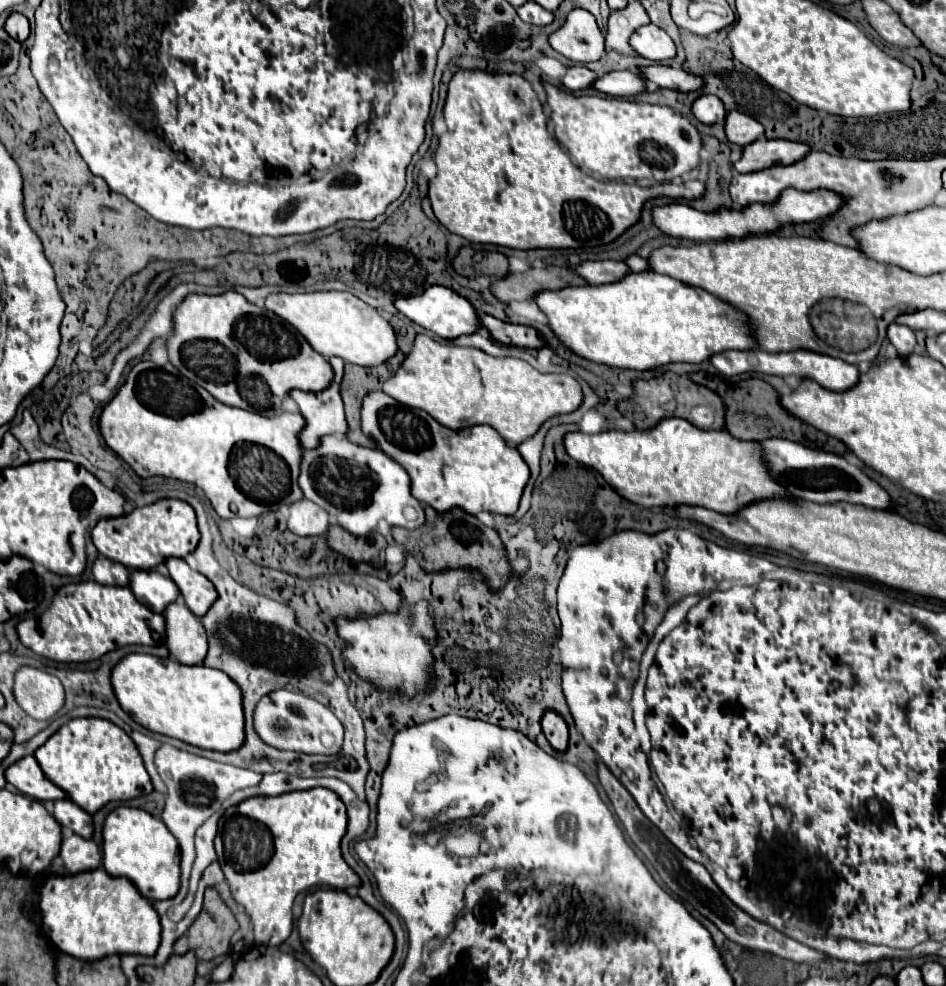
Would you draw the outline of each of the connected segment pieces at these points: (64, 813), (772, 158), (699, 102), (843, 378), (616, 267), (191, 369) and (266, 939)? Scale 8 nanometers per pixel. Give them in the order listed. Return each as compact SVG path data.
M60 799L54 803L54 817L58 819L60 825L70 827L74 833L80 837L92 837L94 825L92 825L92 815L86 813L82 807L78 807L72 799Z
M762 137L744 149L740 161L734 163L734 169L738 173L752 173L752 171L774 167L774 165L790 165L806 157L808 151L810 147L804 143Z
M700 95L694 103L692 103L692 113L698 117L698 121L702 121L704 125L710 123L724 123L726 117L726 109L722 105L722 101L716 95Z
M760 349L724 351L724 353L716 353L710 359L710 363L726 377L734 377L734 375L740 375L740 373L766 373L766 375L780 375L780 377L794 375L798 379L812 379L828 391L848 391L860 379L860 371L858 371L856 365L844 363L842 359L834 359L834 357L828 355L802 351L802 349L794 351L794 353L766 353L766 351L760 351Z
M586 261L580 263L578 273L590 285L604 285L604 283L620 281L624 275L630 273L630 267L622 261Z
M236 291L224 295L188 295L174 311L174 333L176 335L168 339L168 355L184 377L198 383L226 405L254 411L264 417L278 415L282 411L282 399L288 397L292 389L318 393L328 389L334 377L328 359L316 353L292 325L268 309L252 305Z
M314 787L308 791L292 791L278 797L252 797L236 807L230 807L224 815L224 859L220 861L222 871L230 883L232 897L244 905L253 925L256 945L282 945L292 931L292 905L300 891L316 885L328 885L334 889L358 887L360 877L348 867L340 853L340 841L346 835L348 815L346 807L334 791Z

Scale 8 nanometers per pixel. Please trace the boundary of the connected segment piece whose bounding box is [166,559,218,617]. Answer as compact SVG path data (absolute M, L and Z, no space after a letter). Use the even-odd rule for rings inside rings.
M168 559L166 565L168 565L170 577L178 585L188 609L196 617L206 615L210 605L218 599L218 593L216 593L212 581L208 581L208 577L204 577L202 573L190 569L184 559Z

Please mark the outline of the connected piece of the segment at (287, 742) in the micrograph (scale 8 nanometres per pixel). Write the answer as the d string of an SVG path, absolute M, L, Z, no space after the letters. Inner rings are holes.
M278 689L262 697L262 701L254 711L254 727L256 727L256 733L268 745L276 749L286 749L286 751L336 755L342 749L342 741L344 741L342 723L330 709L326 709L322 703L306 695L286 691L286 689Z

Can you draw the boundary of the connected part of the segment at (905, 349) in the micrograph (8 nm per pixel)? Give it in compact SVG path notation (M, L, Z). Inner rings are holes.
M892 323L892 325L888 327L888 339L890 339L890 343L896 347L900 359L906 359L906 357L914 351L914 347L916 347L914 331L912 331L912 329L906 329L906 327L902 327L902 325L896 325L896 323Z

